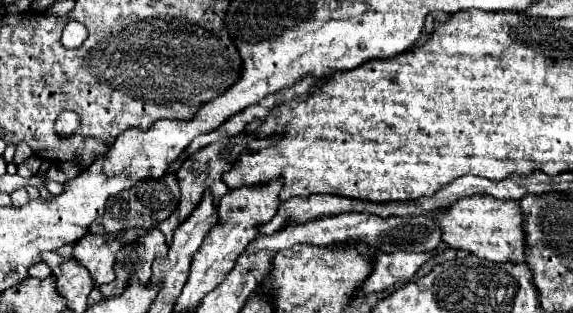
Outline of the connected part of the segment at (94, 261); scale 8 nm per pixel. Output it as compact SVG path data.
M133 229L133 231L119 231L117 235L91 235L87 233L85 239L79 239L73 243L73 259L81 263L95 287L105 285L115 279L113 273L113 263L115 263L115 253L125 245L143 235L145 229Z

